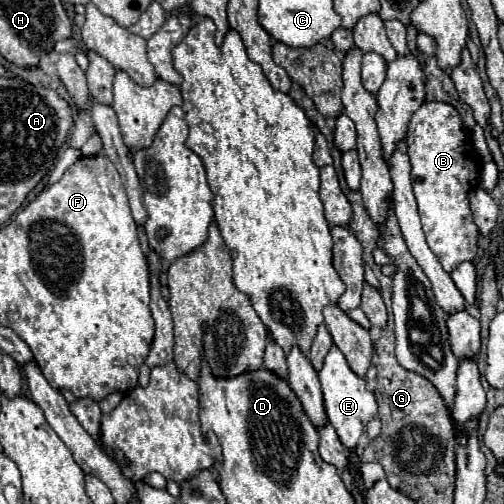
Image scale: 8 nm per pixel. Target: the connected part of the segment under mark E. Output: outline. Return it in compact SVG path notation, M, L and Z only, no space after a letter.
M333 345L325 357L325 365L323 369L319 371L319 381L321 381L321 387L323 387L323 399L325 399L325 411L327 411L327 417L329 417L329 423L335 427L341 443L353 451L361 439L361 435L365 433L367 429L367 423L377 415L377 401L373 397L371 391L365 389L365 379L357 377L343 353Z

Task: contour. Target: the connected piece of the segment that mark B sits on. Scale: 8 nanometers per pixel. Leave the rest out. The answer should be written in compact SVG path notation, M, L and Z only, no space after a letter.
M423 103L411 117L407 129L407 153L411 159L411 181L423 233L429 249L437 255L445 271L453 271L463 261L473 261L477 253L477 225L473 221L467 193L477 187L481 157L461 127L457 111L449 103Z

